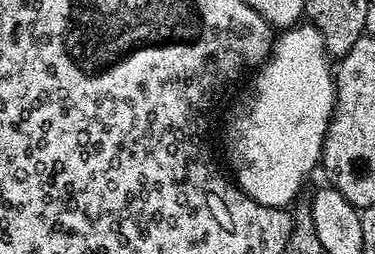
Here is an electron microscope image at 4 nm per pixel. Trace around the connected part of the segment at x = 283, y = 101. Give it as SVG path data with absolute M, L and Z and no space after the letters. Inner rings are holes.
M301 22L297 28L292 28L281 36L279 33L278 39L273 43L271 56L255 73L256 81L252 84L252 97L249 98L248 105L244 112L238 113L228 124L224 148L228 151L228 164L233 172L231 175L237 186L262 206L287 209L297 199L295 196L307 182L308 175L315 168L317 171L321 163L328 123L332 121L332 114L336 111L334 68L328 63L330 57L324 49L322 34L312 24Z

